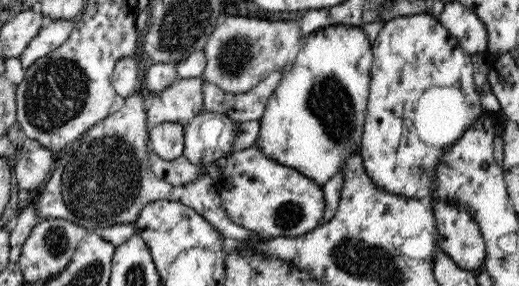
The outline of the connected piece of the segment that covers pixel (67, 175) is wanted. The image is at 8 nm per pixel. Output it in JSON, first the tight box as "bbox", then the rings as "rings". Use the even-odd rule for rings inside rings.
{"bbox":[33,91,263,242],"rings":[[[137,91],[123,100],[119,111],[109,113],[60,152],[63,157],[56,161],[48,181],[33,196],[42,219],[66,219],[87,231],[101,231],[113,224],[135,224],[148,203],[167,200],[195,210],[231,242],[263,238],[231,221],[221,203],[218,182],[210,175],[177,187],[159,179],[149,161],[144,95]]]}

